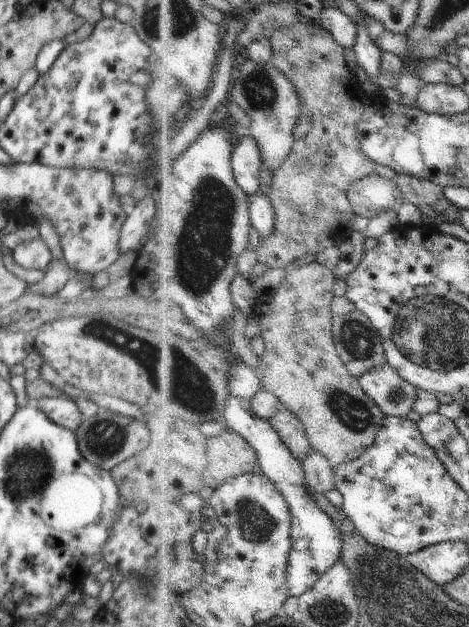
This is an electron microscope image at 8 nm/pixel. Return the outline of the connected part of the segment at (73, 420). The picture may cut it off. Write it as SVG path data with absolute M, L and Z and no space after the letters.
M43 397L35 405L55 425L70 429L74 433L83 420L76 401L67 399L67 397Z

